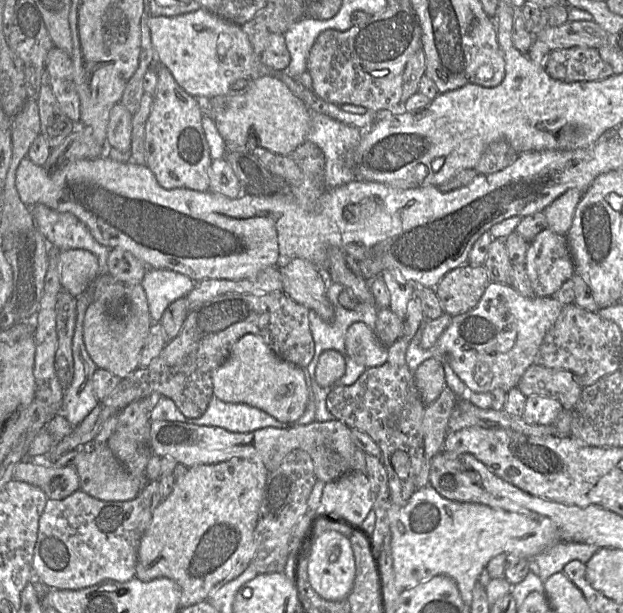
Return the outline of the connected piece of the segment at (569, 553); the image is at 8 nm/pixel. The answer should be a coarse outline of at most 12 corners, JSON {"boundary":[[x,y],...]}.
{"boundary":[[558,542],[529,560],[545,582],[572,560],[586,564],[593,544]]}

